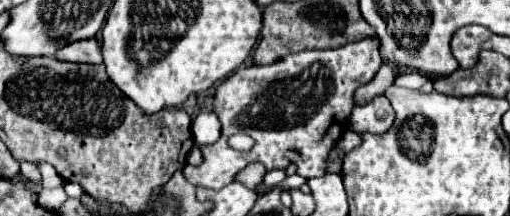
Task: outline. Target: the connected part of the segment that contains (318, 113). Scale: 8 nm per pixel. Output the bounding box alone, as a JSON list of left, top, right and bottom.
[188,38,380,190]

